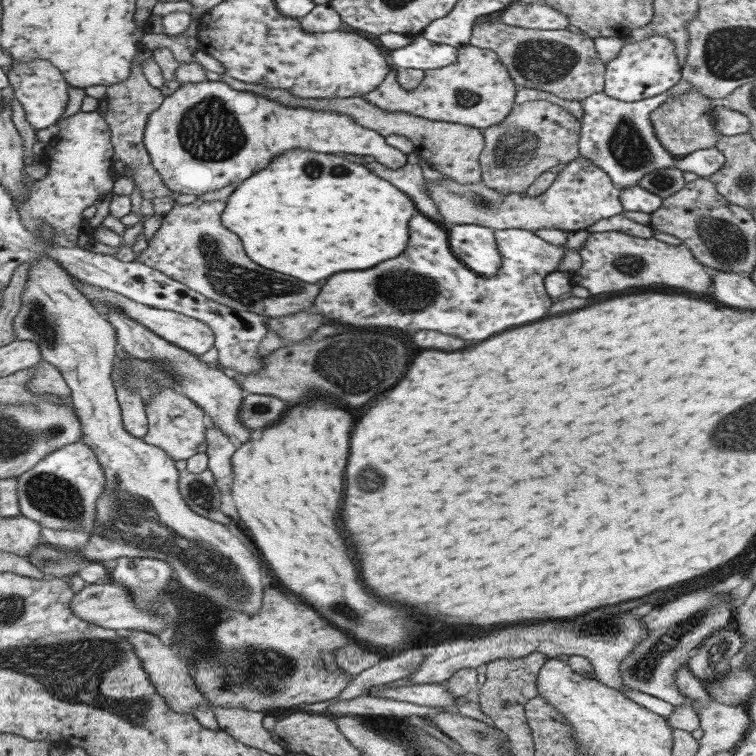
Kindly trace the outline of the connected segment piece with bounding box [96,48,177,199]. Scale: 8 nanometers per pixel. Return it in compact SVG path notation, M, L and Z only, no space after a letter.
M147 48L139 50L133 56L128 78L118 84L108 85L104 98L98 100L96 110L107 122L107 128L111 132L111 149L114 159L123 162L127 170L132 172L133 182L139 189L141 197L143 199L163 198L163 196L174 198L177 194L163 185L163 181L151 165L149 155L142 143L143 128L145 128L149 114L164 100L160 90L151 87L141 72L141 61L147 57L152 57L152 51Z

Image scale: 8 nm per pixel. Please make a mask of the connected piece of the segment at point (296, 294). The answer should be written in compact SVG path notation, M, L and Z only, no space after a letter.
M195 199L185 205L174 202L171 210L161 216L161 224L153 239L147 242L147 246L134 260L157 269L219 304L238 311L252 312L263 318L287 316L309 308L321 284L301 284L299 280L253 264L243 254L237 236L221 225L220 214L223 208L225 202L221 200L203 202Z

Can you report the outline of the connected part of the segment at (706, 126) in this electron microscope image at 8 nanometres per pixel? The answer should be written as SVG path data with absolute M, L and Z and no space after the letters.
M691 87L686 94L670 91L669 97L655 110L649 112L649 121L653 127L653 135L657 141L672 156L685 158L690 152L715 147L720 134L715 131L711 108L715 105L707 96L702 96L698 90Z

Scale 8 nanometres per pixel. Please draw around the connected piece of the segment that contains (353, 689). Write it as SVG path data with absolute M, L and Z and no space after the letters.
M412 648L407 652L381 657L377 664L351 677L351 680L339 692L337 698L327 700L327 702L298 705L298 707L311 715L324 713L329 705L333 705L337 701L357 698L371 686L384 685L387 682L399 680L399 678L407 678L407 675L411 671L415 671L419 667L419 663L423 661L425 655L423 656L422 651L419 648Z

